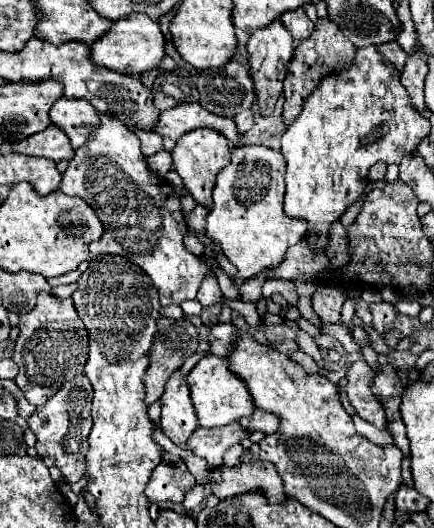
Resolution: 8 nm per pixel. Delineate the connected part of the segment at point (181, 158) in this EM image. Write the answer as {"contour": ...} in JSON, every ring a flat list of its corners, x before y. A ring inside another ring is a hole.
{"contour":[[199,128,183,134,175,148,171,150,173,156,173,170,181,176,187,192,195,198,197,204,203,204,205,208,211,206,211,192,215,186,215,178,219,170,223,170,229,164,229,144,227,138,223,138,219,132,211,128]]}

